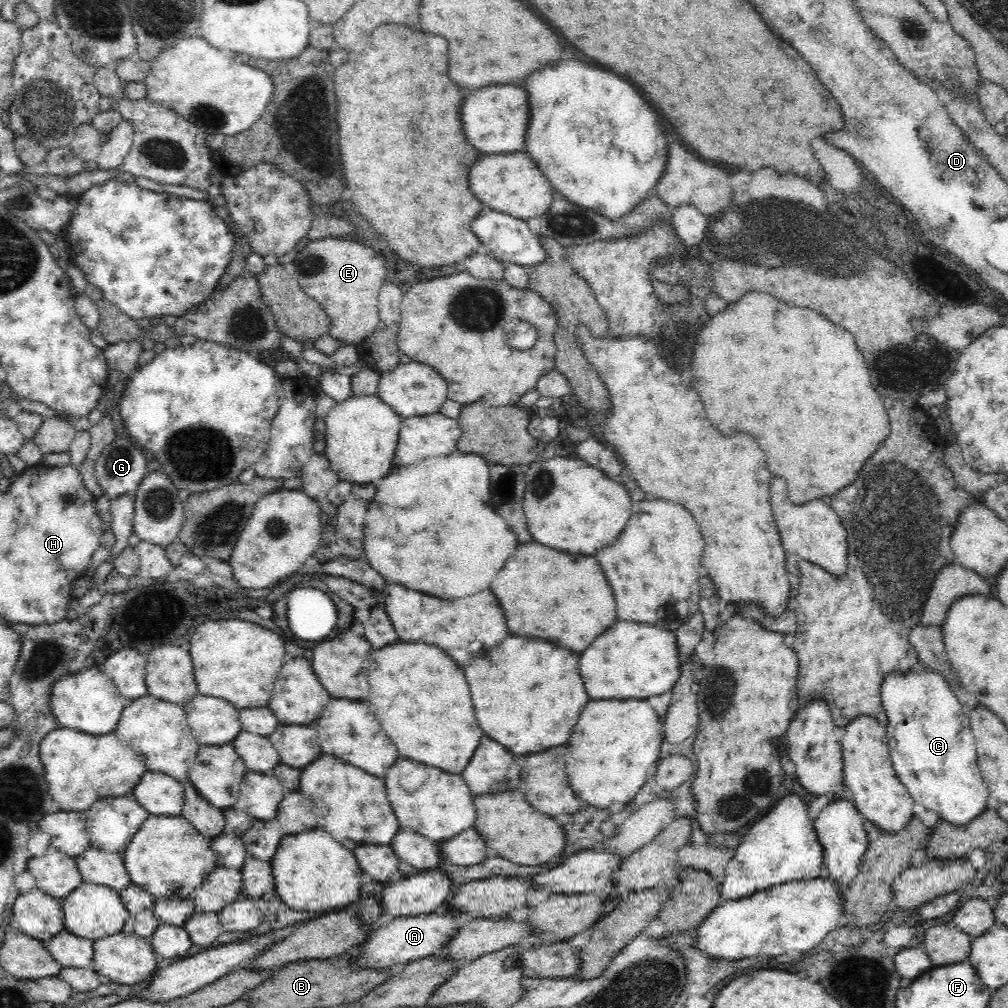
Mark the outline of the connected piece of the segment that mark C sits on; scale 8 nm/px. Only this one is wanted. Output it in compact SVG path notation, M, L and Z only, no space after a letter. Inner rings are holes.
M914 666L907 673L889 672L880 692L888 719L889 754L908 793L948 823L970 823L987 808L990 793L977 762L975 738L968 732L968 718L948 681L934 669Z

